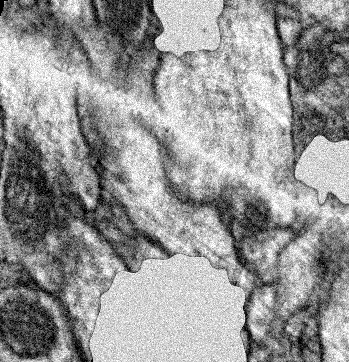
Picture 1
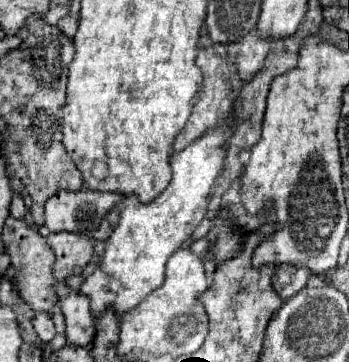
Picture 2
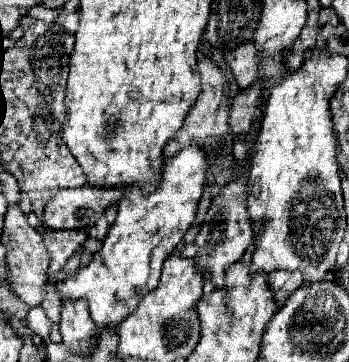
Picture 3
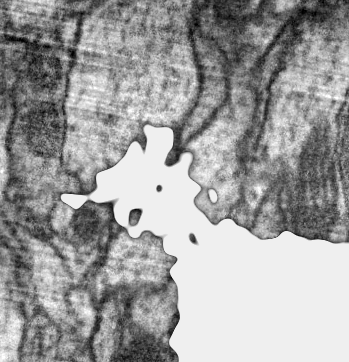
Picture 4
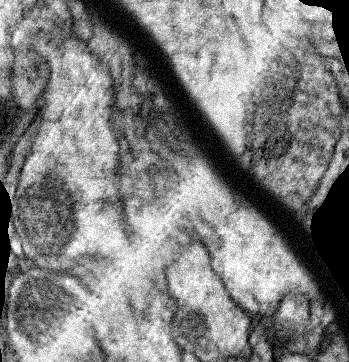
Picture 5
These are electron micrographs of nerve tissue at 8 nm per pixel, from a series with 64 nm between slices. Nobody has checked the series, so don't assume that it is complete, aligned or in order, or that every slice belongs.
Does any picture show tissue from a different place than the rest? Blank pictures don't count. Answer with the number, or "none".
none

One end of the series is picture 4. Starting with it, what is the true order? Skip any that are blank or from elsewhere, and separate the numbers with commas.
4, 1, 2, 3, 5

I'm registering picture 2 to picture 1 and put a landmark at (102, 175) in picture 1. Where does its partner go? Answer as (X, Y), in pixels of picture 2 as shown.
(239, 178)

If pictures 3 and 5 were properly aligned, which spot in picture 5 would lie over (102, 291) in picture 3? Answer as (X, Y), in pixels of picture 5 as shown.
(268, 278)

